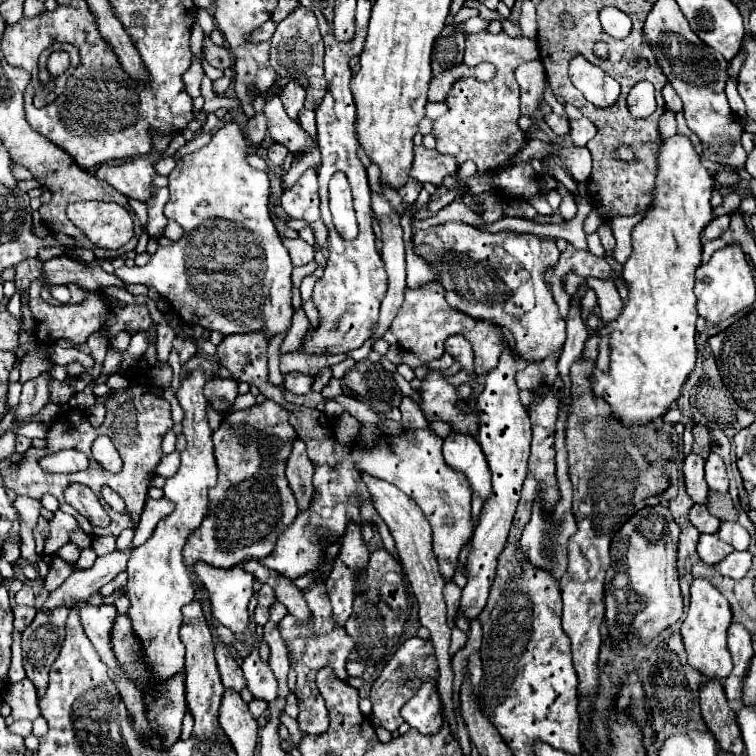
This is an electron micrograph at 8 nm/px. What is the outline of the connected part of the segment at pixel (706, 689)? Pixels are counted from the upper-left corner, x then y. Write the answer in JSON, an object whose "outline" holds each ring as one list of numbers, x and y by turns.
{"outline":[[710,680,700,688,700,708,708,730,718,740,720,750,730,754,742,754,744,744,736,714,724,696,720,680]]}

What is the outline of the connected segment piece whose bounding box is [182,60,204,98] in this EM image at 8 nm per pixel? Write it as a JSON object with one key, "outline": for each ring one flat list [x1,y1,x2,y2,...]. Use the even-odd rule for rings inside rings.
{"outline":[[192,60,192,68,182,76,182,80,184,80,184,84,186,84,186,92,188,92,192,98,198,98,198,96,200,96,200,80,202,80,202,74,204,74,204,70,202,70,200,62]]}

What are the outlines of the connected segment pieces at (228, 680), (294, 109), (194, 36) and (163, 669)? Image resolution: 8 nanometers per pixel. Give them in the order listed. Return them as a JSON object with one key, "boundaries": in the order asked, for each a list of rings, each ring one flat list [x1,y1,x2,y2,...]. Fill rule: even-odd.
{"boundaries":[[[216,640,216,662,224,688,232,688,232,692,240,692,242,688,246,688,246,680,242,676,238,660,234,656,228,656,228,650,220,640]],[[290,80,280,94,280,100,284,104,286,114,296,122,298,122,298,112,304,106,304,98,306,98,306,90,302,88,302,84,298,80]],[[195,23,191,30,190,48,193,55,200,60,204,33,201,26]],[[196,354,182,370,180,378,182,378,182,384,176,392,176,398,184,410,184,420,182,420,182,426,184,426,184,436,186,436,186,450,182,452,182,464,178,468,178,472,166,480,166,486,164,486,164,496,168,500,172,500,176,504,176,510,166,516,164,520,158,522,154,534,142,544,138,546,136,550,132,550,130,554,130,560,128,560,128,582,126,582,126,596,130,600,130,608,128,608,128,618,132,622,132,632,136,632,136,638,140,640,142,644,142,650,144,650,144,656,146,656,146,664,150,668,150,672,154,674,152,678,156,682,162,682,162,680,170,680,172,676,176,676,178,672,184,670,184,644,180,642,178,638,178,630,182,626,182,606,184,604,190,604,194,600,194,584,190,580,190,574,184,566,184,560,182,560,182,548,190,536,192,530,196,530,206,512,208,512,208,490,212,486,216,486,216,476,218,476,218,468,216,468,216,458,214,458,214,444,212,444,212,432,208,428,208,418,206,418,206,398,202,394,204,390,204,384,210,380,210,376,214,376,214,366,212,362,208,362,204,356]]]}

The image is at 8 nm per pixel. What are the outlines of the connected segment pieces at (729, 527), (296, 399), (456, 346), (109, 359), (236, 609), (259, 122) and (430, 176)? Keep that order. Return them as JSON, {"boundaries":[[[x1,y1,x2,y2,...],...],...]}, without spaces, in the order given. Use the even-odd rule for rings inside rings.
{"boundaries":[[[722,522,718,530,718,538,730,544,734,550,746,550,750,544,748,532,738,522]],[[310,391,308,394,302,396,295,394,292,396,290,392,284,392,284,396,286,396,286,402,290,402,290,404,303,405,309,408,316,408,320,401,325,402,325,399,320,395,320,393,313,391]],[[452,336,446,340,446,352,454,356,456,362,462,364,462,368,470,374,472,380,480,380,476,374,474,374,474,354,472,354,472,346,468,344,466,338,462,336]],[[108,348,108,354,106,354,104,366,102,366,102,374,108,374,108,372,118,372,120,362,122,362,122,352,116,352,116,350]],[[242,560,240,564,222,570,222,568,212,568,208,564,196,564,196,576,200,578,200,582,204,584,210,604,212,604,212,614,214,618,224,624,226,628,230,628,232,632,244,632,246,634,246,646,254,644,254,634,248,628,248,602,252,596,252,574,244,572,244,564,248,560]],[[256,114,254,118,250,118,250,122,246,126,246,134,248,134,248,140,254,146,260,146,264,142,264,136,266,136,266,118,264,118,264,114]],[[414,146,414,164,410,170,410,176,424,182,430,182,434,186,440,186,446,176,456,176,458,164,454,156,444,156,436,150,430,150,426,146]]]}

